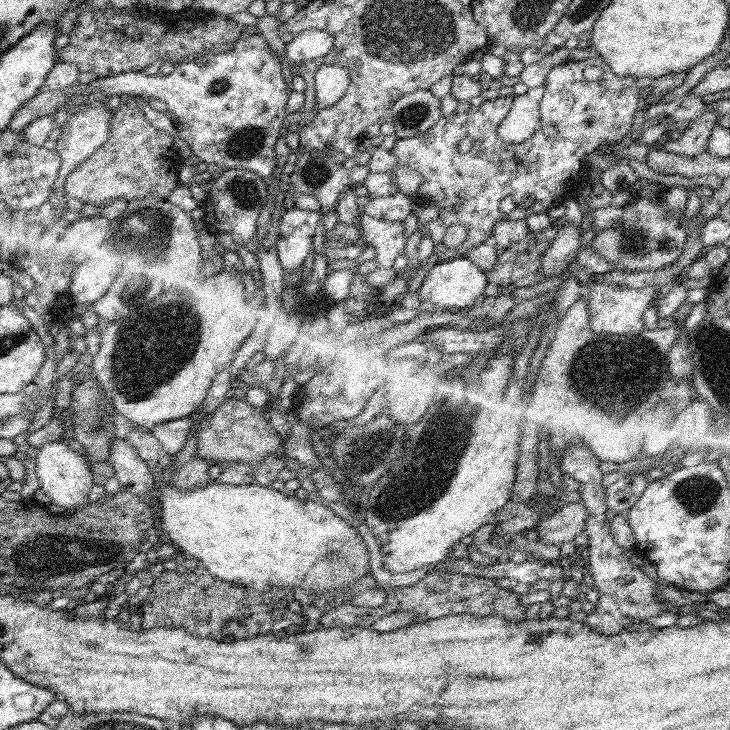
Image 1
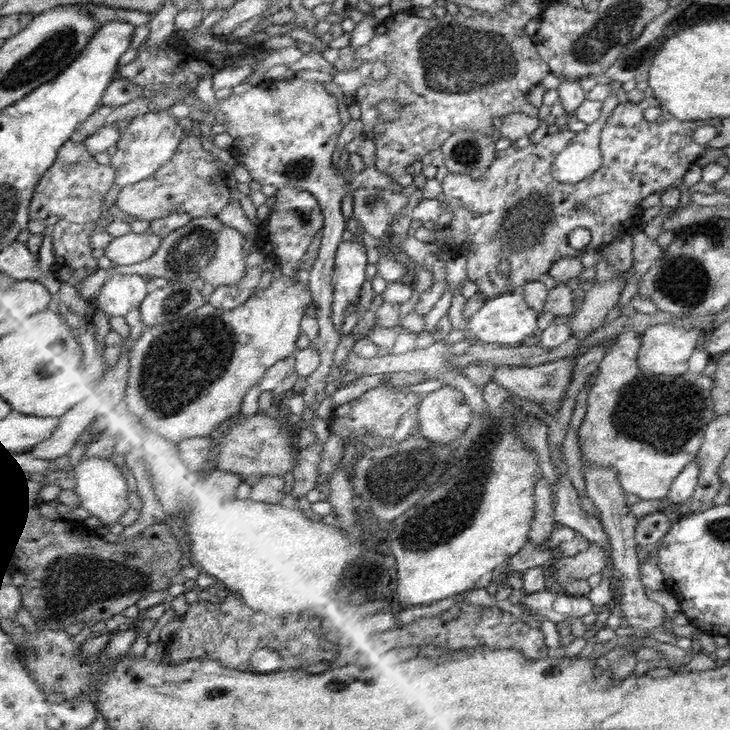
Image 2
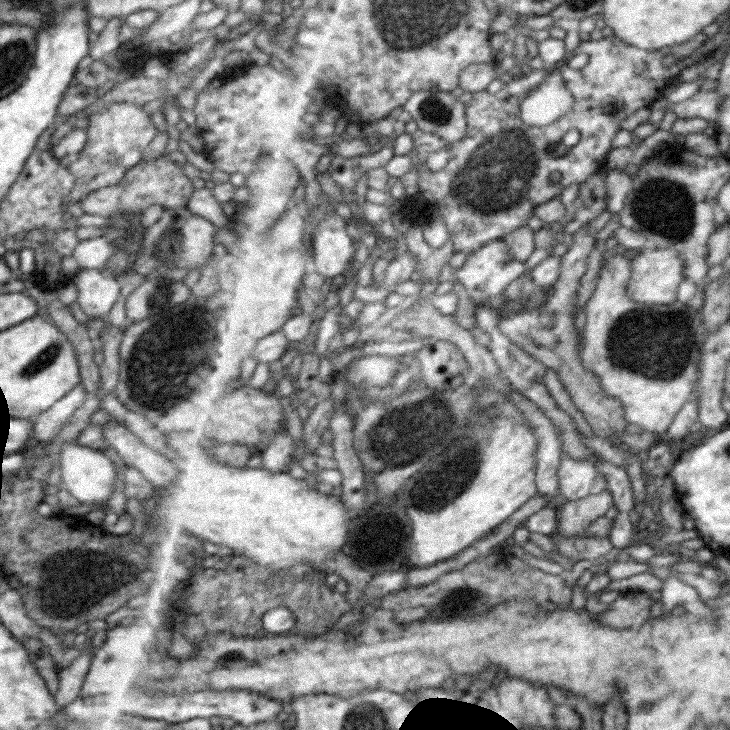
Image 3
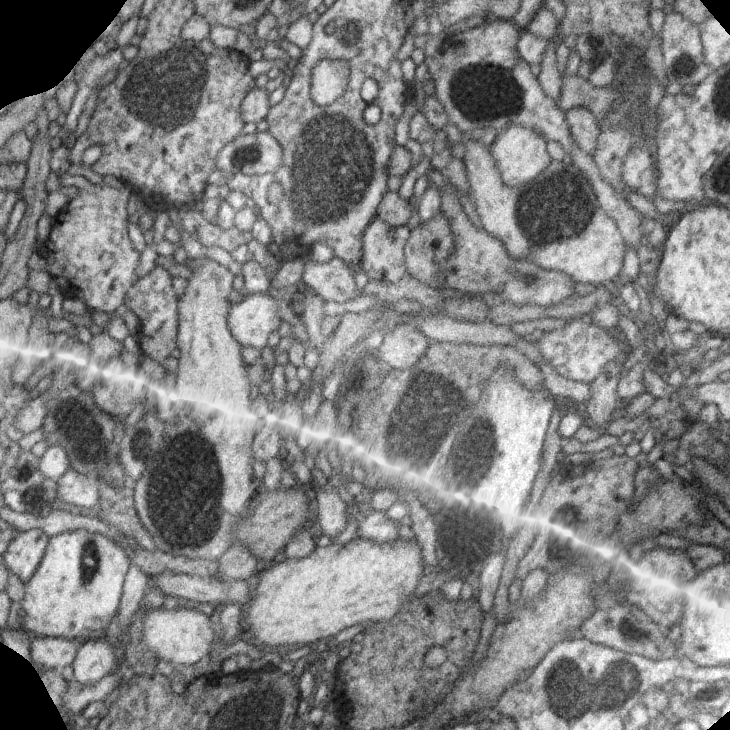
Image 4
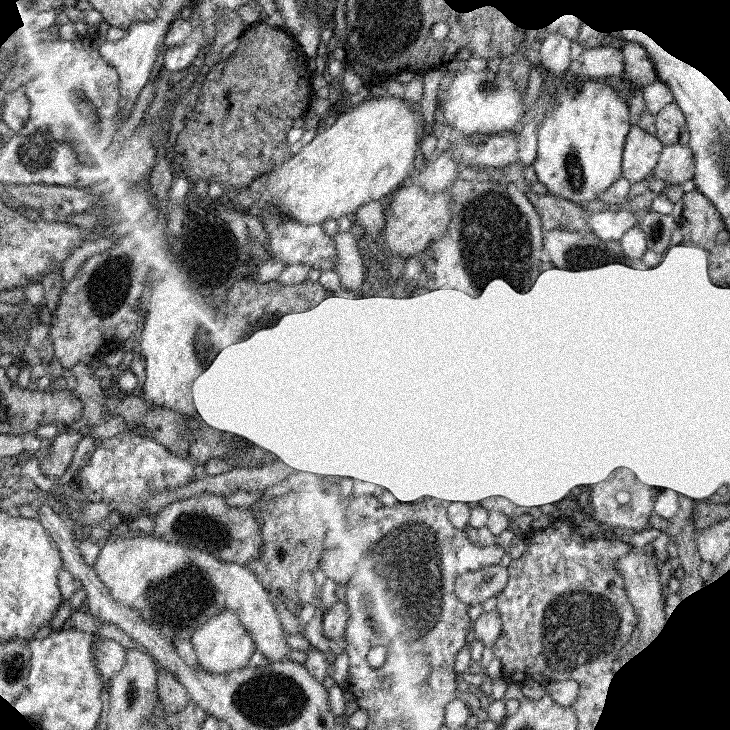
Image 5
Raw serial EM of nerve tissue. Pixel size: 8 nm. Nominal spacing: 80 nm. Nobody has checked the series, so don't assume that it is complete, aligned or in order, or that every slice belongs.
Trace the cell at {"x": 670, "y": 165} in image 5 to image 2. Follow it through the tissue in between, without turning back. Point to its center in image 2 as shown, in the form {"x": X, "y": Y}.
{"x": 15, "y": 259}

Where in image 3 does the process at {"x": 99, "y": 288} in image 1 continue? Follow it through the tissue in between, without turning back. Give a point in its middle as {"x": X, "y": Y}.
{"x": 97, "y": 294}

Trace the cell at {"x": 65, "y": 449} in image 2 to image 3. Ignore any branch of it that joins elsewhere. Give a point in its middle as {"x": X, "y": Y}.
{"x": 47, "y": 424}

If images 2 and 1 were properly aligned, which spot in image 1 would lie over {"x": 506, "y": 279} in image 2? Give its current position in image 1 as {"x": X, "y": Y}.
{"x": 454, "y": 245}

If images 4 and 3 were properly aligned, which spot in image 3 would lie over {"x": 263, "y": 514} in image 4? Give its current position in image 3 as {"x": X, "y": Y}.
{"x": 224, "y": 403}

